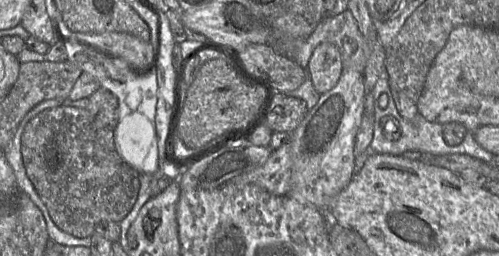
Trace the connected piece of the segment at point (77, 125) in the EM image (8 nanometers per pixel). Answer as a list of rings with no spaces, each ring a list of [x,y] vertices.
[[[62,104],[60,106],[46,109],[32,118],[24,128],[21,139],[21,154],[27,177],[32,182],[36,192],[46,205],[48,212],[59,229],[78,238],[90,238],[95,232],[96,225],[103,221],[120,223],[131,211],[138,196],[140,188],[139,172],[126,163],[115,151],[105,150],[96,142],[96,130],[94,130],[91,116],[86,108],[78,108]]]

